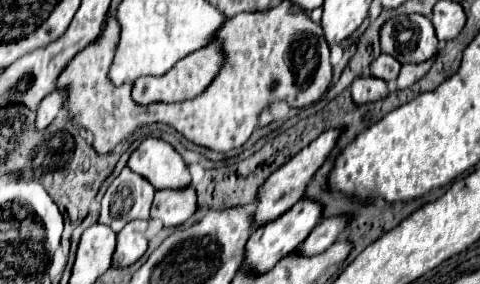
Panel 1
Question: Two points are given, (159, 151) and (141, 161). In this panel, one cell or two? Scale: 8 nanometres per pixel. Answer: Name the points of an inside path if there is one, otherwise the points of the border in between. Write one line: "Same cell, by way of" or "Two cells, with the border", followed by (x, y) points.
Same cell, by way of (149, 154)

